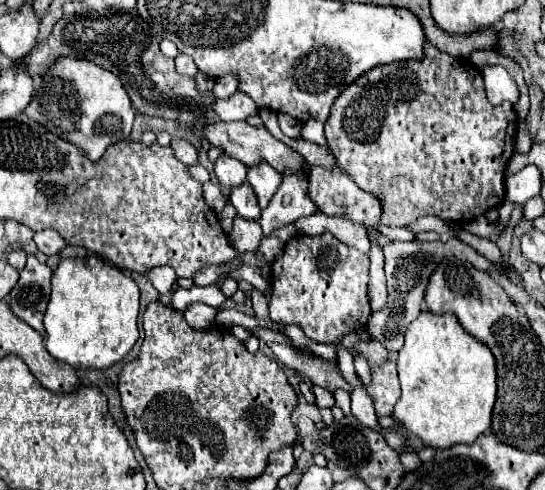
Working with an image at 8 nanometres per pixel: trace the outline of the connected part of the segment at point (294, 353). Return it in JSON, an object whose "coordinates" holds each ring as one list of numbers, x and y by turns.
{"coordinates":[[254,328,252,336,266,342,282,364,286,364,288,368,294,368,296,372,304,372,312,380,314,386,322,386,330,392,336,390,336,388,344,388,344,390,350,392,350,386,340,376,336,362,326,362,318,356,302,354,300,350,292,348,288,336,274,332,274,330,268,330,268,328]]}

